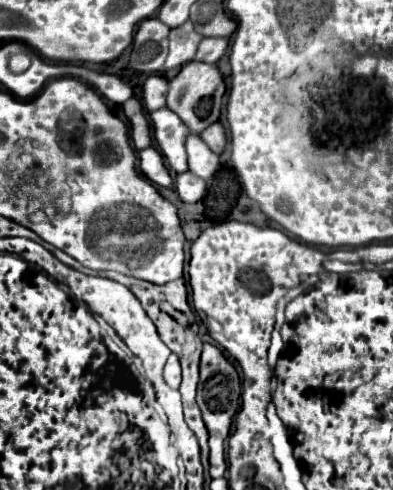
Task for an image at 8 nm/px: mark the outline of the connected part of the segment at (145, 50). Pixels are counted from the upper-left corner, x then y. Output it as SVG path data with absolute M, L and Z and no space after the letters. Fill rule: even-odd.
M158 17L146 19L138 25L134 35L134 49L130 53L130 67L134 71L162 71L168 57L170 27Z

